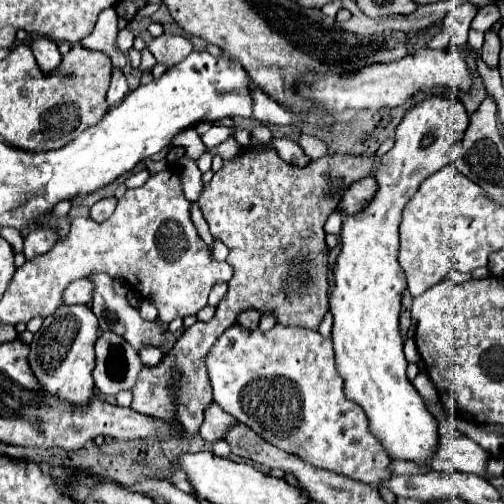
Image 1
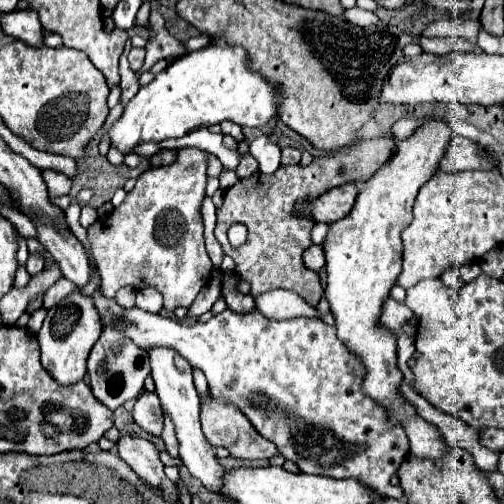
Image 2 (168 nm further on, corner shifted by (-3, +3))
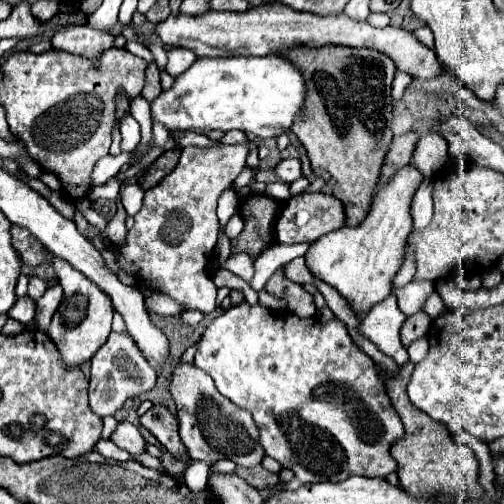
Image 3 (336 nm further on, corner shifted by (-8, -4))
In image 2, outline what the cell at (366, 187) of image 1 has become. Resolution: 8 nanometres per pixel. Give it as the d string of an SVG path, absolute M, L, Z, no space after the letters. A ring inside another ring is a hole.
M343 184L337 188L331 188L331 192L323 192L321 196L317 196L315 200L299 200L299 204L295 204L295 214L299 216L307 216L309 220L325 222L325 224L333 224L339 218L345 218L357 198L357 188L355 184Z

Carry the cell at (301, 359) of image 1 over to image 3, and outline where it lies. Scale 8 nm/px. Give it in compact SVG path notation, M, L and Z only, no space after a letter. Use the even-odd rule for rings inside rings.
M236 305L230 307L228 311L224 311L218 319L214 319L214 323L202 333L200 341L198 341L198 349L194 355L194 365L204 369L216 383L218 391L228 397L232 403L236 403L242 409L248 409L254 417L254 423L258 425L260 431L260 445L264 447L266 455L270 455L272 459L276 459L280 465L288 467L294 471L296 479L300 483L318 483L318 481L344 481L352 475L362 475L362 477L380 477L384 479L386 475L394 473L398 463L396 459L392 459L390 455L390 447L400 441L404 437L404 427L402 421L396 413L396 409L392 407L392 401L384 389L384 383L376 371L376 365L372 367L372 359L352 341L352 337L348 335L348 329L344 323L340 321L330 321L330 323L322 323L318 321L318 317L312 319L300 319L288 311L272 311L264 305Z

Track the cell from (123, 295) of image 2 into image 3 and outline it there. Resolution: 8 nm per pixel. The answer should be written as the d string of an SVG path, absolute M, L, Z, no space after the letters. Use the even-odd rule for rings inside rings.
M110 333L108 341L92 357L92 375L90 375L90 409L108 417L114 415L128 399L136 399L154 389L158 375L156 369L142 357L134 339L126 333Z

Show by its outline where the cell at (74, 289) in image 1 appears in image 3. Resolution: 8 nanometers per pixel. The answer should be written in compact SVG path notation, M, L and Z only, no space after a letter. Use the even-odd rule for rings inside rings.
M60 285L46 289L46 293L36 301L36 323L40 327L40 331L46 331L46 325L50 323L52 315L56 313L60 299L64 297L64 291Z

